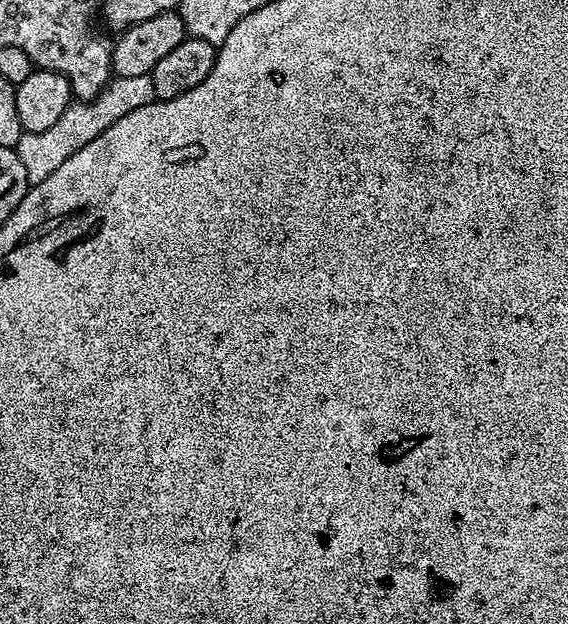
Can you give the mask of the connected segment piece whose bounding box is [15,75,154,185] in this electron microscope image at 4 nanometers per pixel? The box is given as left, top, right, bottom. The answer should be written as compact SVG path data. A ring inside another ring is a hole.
M151 75L138 78L116 76L109 80L108 86L94 99L69 104L62 118L54 122L54 126L41 132L24 132L15 149L18 158L22 158L22 166L26 166L29 185L50 178L50 174L54 174L54 170L58 170L58 166L62 166L62 162L70 158L70 154L78 154L78 150L82 150L86 142L94 142L94 138L98 138L98 134L106 130L106 126L114 126L118 118L126 118L130 110L138 110L138 106L151 104L153 99Z

